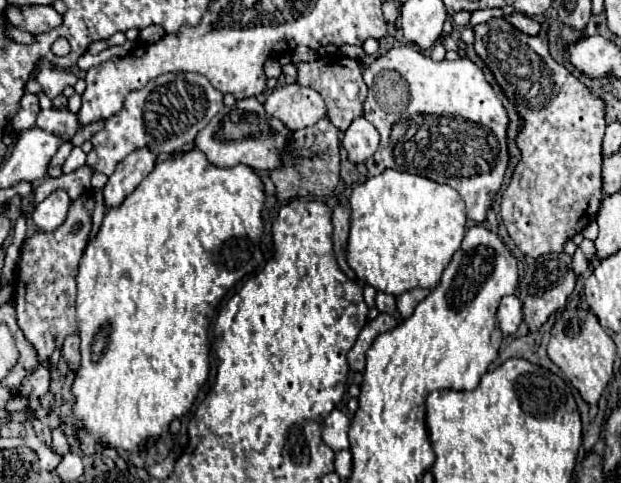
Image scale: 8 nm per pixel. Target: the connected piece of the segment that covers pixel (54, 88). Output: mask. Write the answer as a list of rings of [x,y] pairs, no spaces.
[[[51,65],[39,67],[39,71],[35,73],[35,79],[41,83],[43,93],[49,99],[55,99],[57,95],[61,95],[67,85],[75,85],[77,83],[77,77],[71,71],[57,69],[57,67],[51,67]]]

